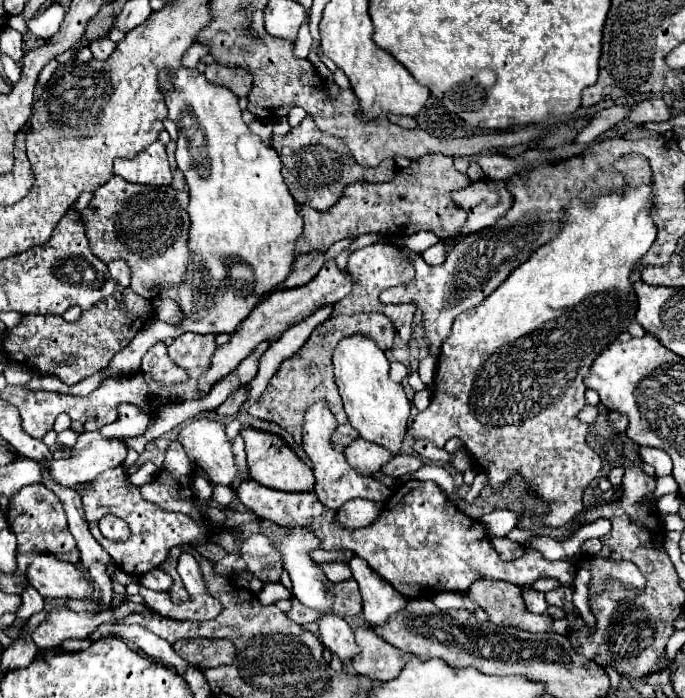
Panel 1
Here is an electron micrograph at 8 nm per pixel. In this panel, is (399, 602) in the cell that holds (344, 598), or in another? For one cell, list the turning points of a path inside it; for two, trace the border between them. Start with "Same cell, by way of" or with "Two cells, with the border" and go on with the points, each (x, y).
Two cells, with the border (352, 577), (356, 580), (356, 583), (359, 584), (360, 593), (363, 599), (362, 612)

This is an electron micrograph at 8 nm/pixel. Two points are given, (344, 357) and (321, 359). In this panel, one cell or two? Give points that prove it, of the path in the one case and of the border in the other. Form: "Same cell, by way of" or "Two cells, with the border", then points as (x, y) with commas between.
Two cells, with the border (336, 383), (332, 357), (337, 344), (343, 338), (354, 335), (366, 336), (371, 338), (381, 350), (385, 351)

